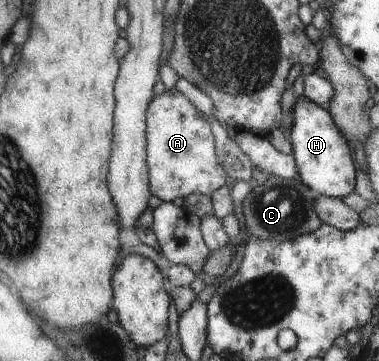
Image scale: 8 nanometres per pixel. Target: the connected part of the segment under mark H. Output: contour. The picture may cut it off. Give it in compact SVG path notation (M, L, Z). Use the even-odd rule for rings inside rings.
M300 95L291 109L291 118L287 136L292 146L291 154L295 161L297 177L317 194L338 198L350 195L354 189L356 168L352 148L336 129L329 112Z

